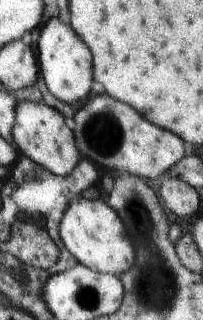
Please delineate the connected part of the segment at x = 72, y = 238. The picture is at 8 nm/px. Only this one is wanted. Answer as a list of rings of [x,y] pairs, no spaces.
[[[83,197],[70,201],[59,223],[59,237],[69,255],[73,255],[79,265],[93,271],[119,277],[133,265],[135,251],[131,241],[125,237],[123,221],[101,198],[91,200]]]

